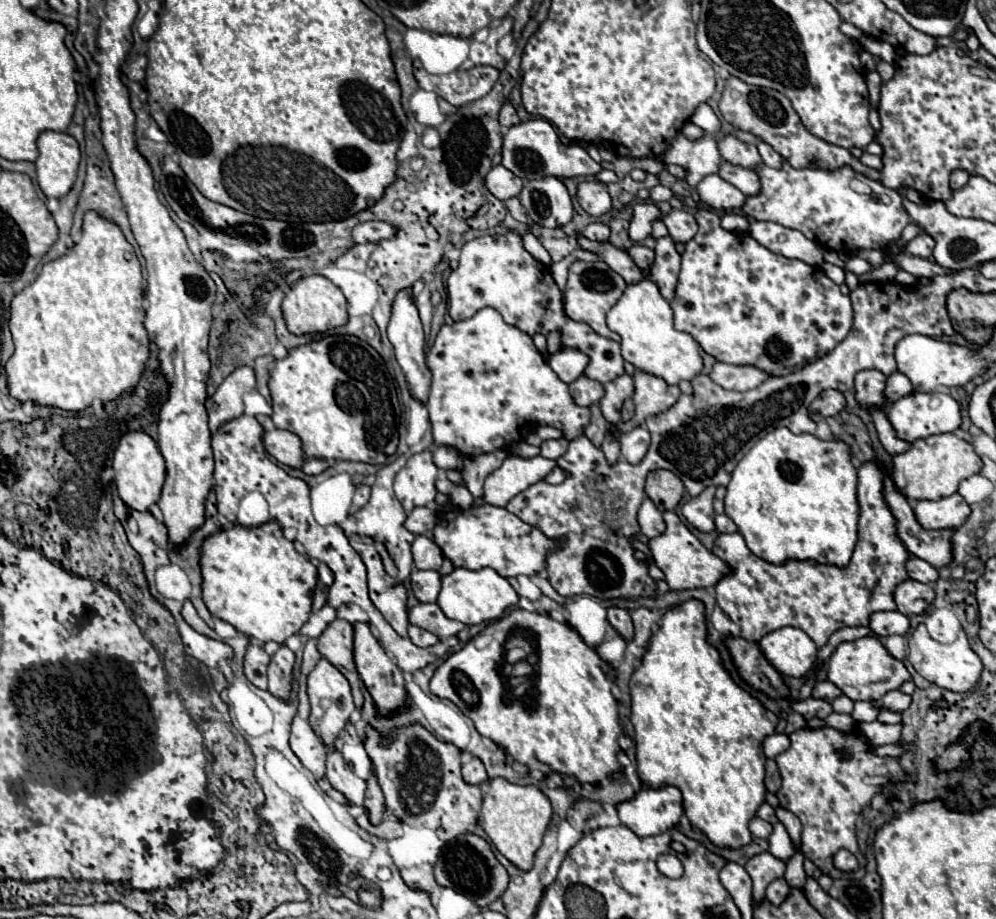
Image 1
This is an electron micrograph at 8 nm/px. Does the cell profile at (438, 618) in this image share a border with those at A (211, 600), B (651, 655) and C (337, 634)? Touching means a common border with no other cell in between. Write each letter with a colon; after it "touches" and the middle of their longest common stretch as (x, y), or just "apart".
A: apart
B: apart
C: apart

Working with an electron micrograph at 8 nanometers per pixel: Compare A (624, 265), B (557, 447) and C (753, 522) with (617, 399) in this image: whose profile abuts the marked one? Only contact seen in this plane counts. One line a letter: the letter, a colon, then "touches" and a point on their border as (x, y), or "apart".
A: apart
B: apart
C: apart

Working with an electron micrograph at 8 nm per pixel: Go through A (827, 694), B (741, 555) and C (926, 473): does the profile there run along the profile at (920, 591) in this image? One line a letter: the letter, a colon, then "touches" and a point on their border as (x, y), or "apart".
A: apart
B: touches (894, 591)
C: apart

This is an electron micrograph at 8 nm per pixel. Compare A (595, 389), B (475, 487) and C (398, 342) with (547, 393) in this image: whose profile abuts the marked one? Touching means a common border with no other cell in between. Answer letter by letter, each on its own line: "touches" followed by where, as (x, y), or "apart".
A: touches (573, 400)
B: touches (485, 452)
C: touches (429, 373)

